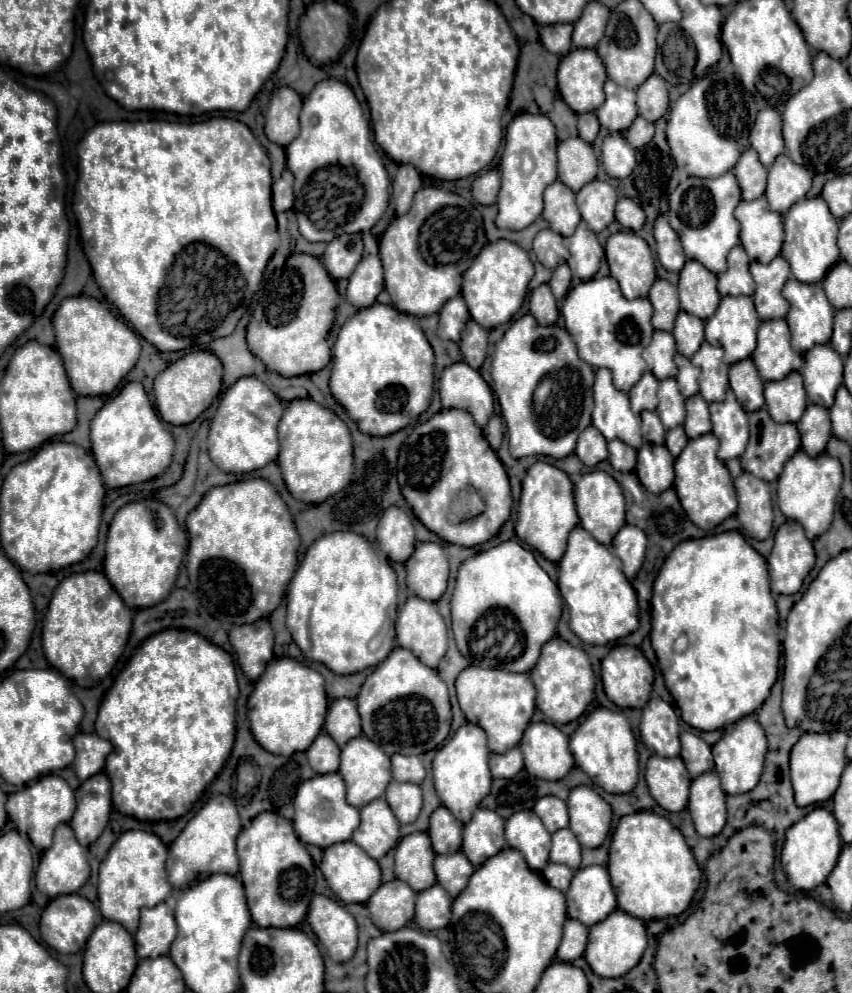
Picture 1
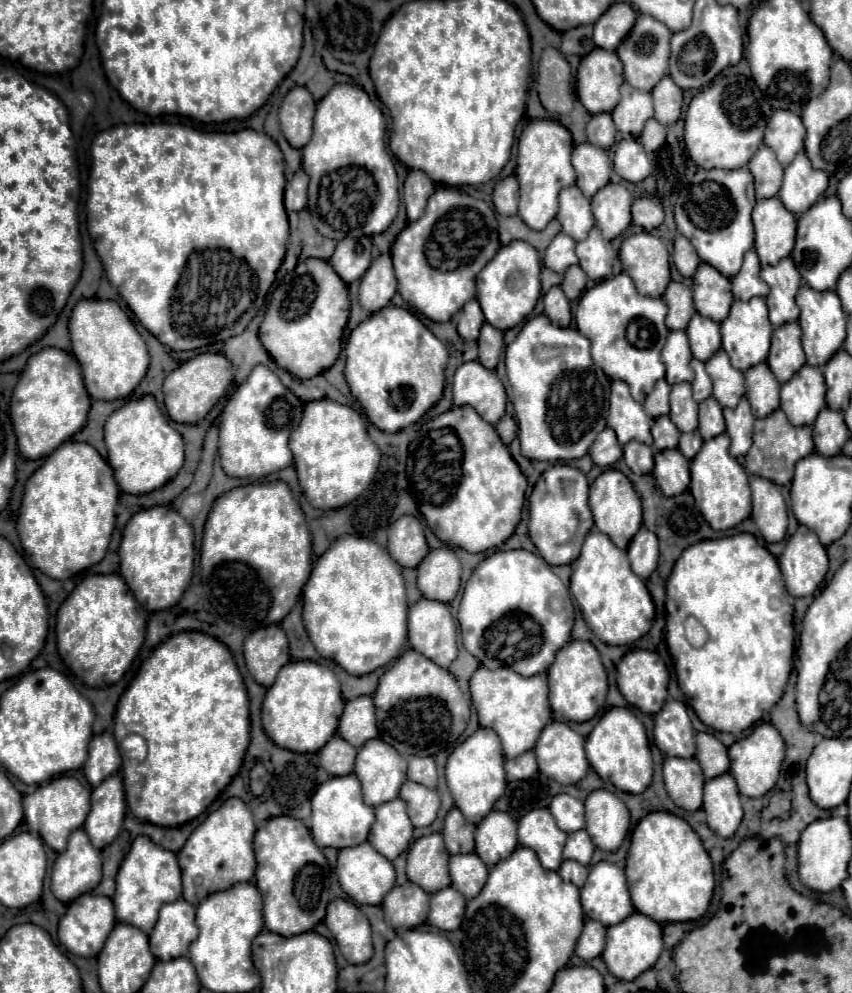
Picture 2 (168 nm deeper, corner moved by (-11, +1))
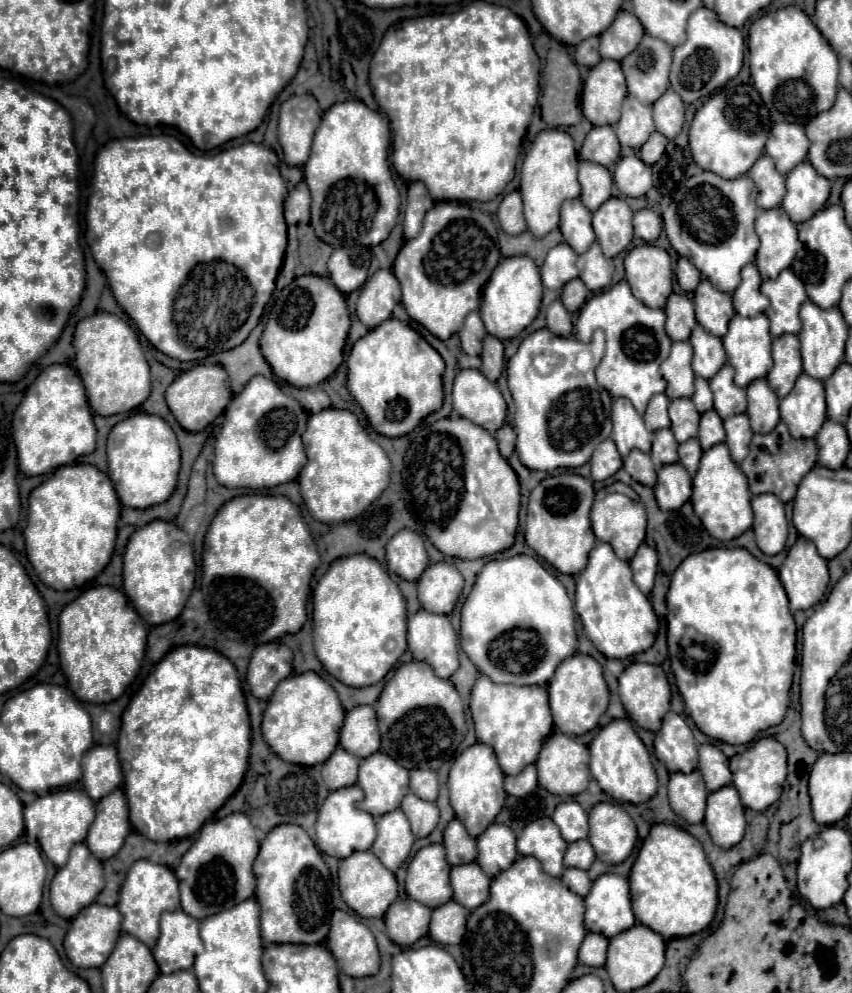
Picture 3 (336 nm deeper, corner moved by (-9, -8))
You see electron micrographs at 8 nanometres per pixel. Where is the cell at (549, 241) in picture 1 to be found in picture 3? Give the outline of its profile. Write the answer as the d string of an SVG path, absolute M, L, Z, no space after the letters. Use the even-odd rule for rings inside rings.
M557 244L549 250L545 264L541 266L541 280L545 288L563 288L569 280L579 276L579 270L575 266L577 254L569 244Z

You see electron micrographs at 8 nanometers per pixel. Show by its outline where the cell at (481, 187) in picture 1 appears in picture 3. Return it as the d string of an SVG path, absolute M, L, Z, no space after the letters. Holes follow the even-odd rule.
M517 190L509 192L503 198L503 202L499 204L499 210L497 210L497 220L499 220L499 226L503 228L503 232L509 236L517 236L527 230L525 218L523 218L523 202L521 202L521 194Z

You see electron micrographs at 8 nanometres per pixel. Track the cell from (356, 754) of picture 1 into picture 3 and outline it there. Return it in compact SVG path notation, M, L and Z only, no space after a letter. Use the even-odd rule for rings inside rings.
M375 752L361 760L357 784L365 792L361 808L377 818L399 808L403 796L409 792L409 770L401 768L385 752Z

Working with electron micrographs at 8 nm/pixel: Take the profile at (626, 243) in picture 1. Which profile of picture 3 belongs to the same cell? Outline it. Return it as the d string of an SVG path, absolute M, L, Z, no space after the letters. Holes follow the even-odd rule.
M637 246L625 256L625 272L627 282L633 290L633 294L647 304L649 308L665 308L665 300L673 292L673 272L671 272L671 256L657 246Z

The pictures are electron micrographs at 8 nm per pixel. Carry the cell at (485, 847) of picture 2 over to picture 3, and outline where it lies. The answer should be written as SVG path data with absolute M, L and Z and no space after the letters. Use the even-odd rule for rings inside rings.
M491 824L477 838L477 848L477 864L489 878L495 878L499 872L509 868L517 858L515 832L505 824Z

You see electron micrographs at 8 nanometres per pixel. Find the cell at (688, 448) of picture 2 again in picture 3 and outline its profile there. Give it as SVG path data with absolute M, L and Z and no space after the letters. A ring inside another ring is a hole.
M695 438L693 440L687 440L685 444L679 446L679 462L687 468L687 472L691 476L695 476L695 472L699 468L701 454L703 454L703 450L699 446L699 440L695 440Z

